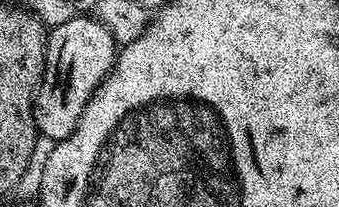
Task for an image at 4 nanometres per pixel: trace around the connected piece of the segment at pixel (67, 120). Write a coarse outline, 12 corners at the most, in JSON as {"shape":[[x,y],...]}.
{"shape":[[91,16],[48,31],[38,135],[75,132],[118,43]]}

